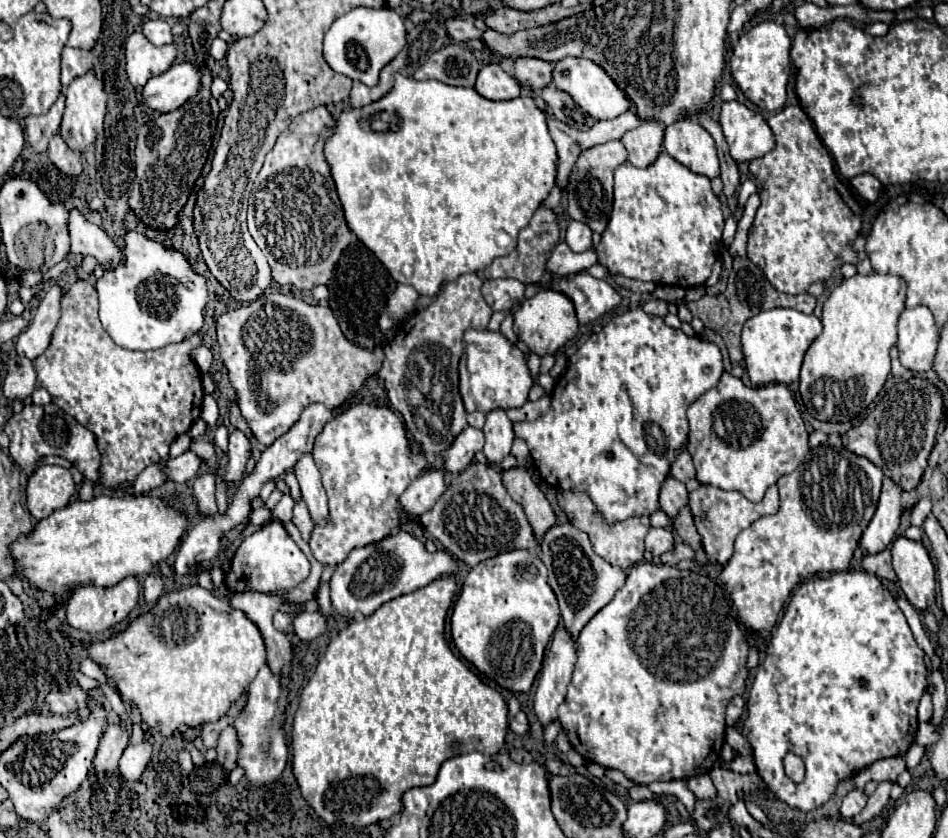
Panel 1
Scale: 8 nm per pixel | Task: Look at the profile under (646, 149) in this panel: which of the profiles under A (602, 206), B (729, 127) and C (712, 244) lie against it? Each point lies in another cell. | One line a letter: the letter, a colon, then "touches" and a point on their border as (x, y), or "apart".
A: touches (626, 149)
B: apart
C: touches (645, 166)

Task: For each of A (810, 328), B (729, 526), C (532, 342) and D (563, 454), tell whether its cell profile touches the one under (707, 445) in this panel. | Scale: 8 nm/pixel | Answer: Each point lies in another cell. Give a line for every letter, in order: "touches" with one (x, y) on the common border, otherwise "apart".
A: touches (770, 383)
B: touches (739, 492)
C: apart
D: touches (694, 400)

